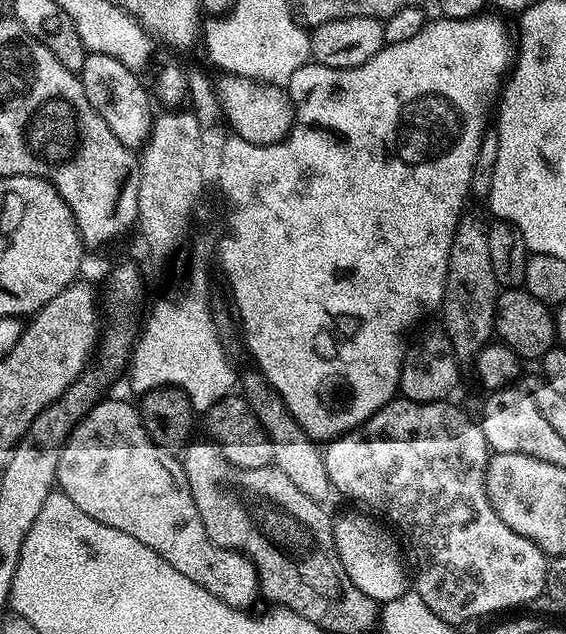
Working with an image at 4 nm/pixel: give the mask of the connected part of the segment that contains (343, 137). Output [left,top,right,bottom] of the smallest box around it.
[218,16,514,444]

